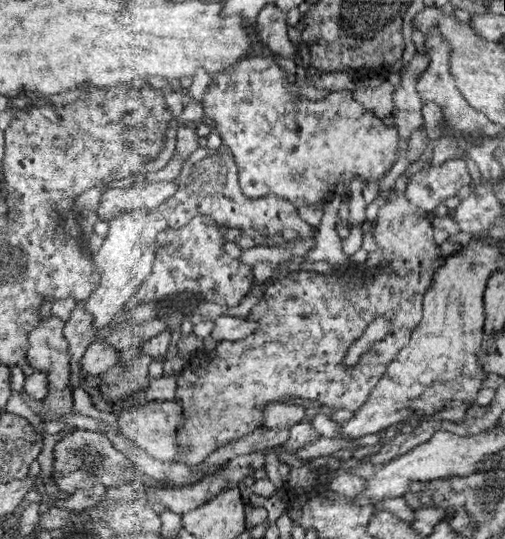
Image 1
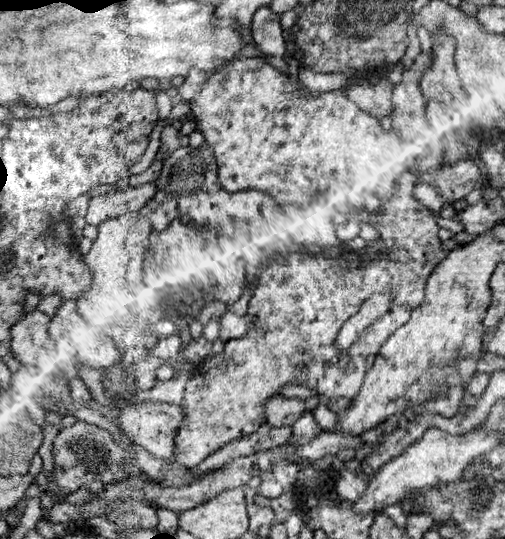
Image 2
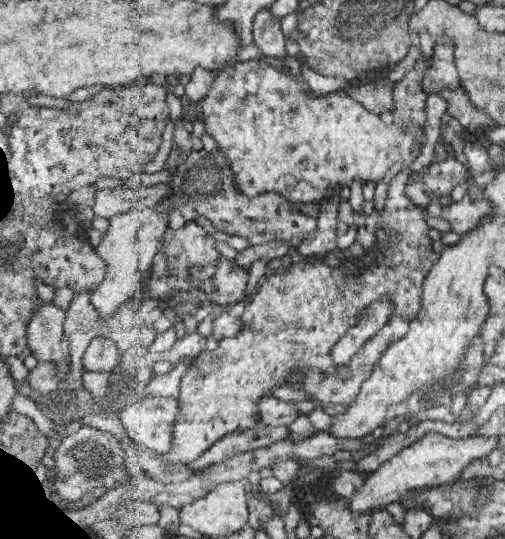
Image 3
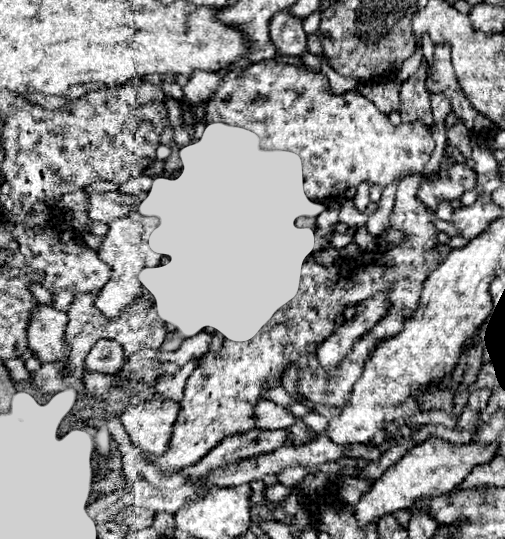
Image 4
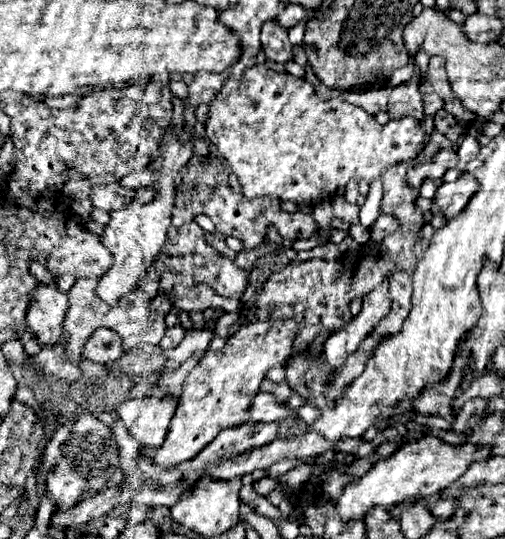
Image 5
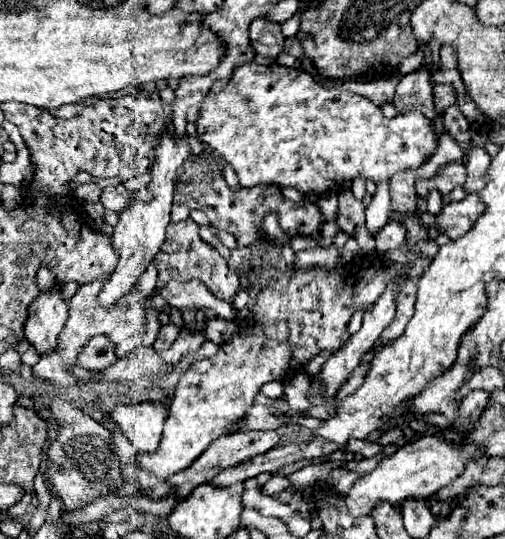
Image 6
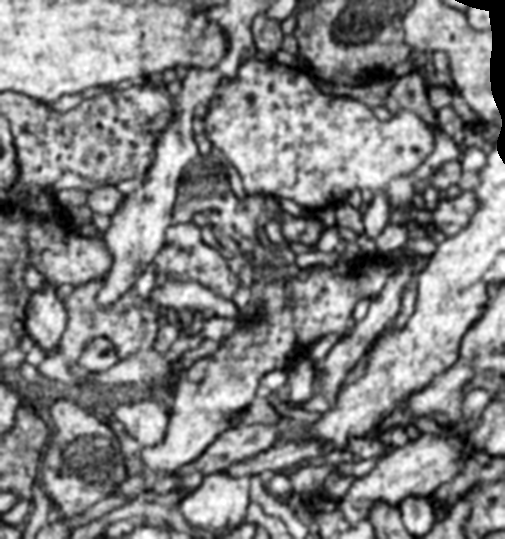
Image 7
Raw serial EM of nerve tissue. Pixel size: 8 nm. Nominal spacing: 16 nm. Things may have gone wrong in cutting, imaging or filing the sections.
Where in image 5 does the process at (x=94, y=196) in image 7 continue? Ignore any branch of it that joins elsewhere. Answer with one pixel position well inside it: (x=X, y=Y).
(x=109, y=197)

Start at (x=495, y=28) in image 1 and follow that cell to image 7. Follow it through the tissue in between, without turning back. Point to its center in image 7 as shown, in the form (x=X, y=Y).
(x=480, y=16)

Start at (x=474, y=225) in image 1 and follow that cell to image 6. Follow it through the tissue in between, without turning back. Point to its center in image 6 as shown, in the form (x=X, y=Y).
(x=456, y=217)

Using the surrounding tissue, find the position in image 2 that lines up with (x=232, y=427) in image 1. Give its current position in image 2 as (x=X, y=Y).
(x=236, y=427)

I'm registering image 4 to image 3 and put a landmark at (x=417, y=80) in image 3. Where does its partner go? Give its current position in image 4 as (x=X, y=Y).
(x=421, y=81)

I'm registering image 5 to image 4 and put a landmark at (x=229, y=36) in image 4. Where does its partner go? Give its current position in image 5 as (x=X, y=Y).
(x=229, y=39)

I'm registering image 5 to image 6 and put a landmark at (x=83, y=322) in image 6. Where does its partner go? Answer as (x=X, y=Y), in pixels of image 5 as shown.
(x=86, y=312)

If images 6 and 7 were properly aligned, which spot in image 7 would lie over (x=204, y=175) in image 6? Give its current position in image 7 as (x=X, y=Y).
(x=210, y=177)

